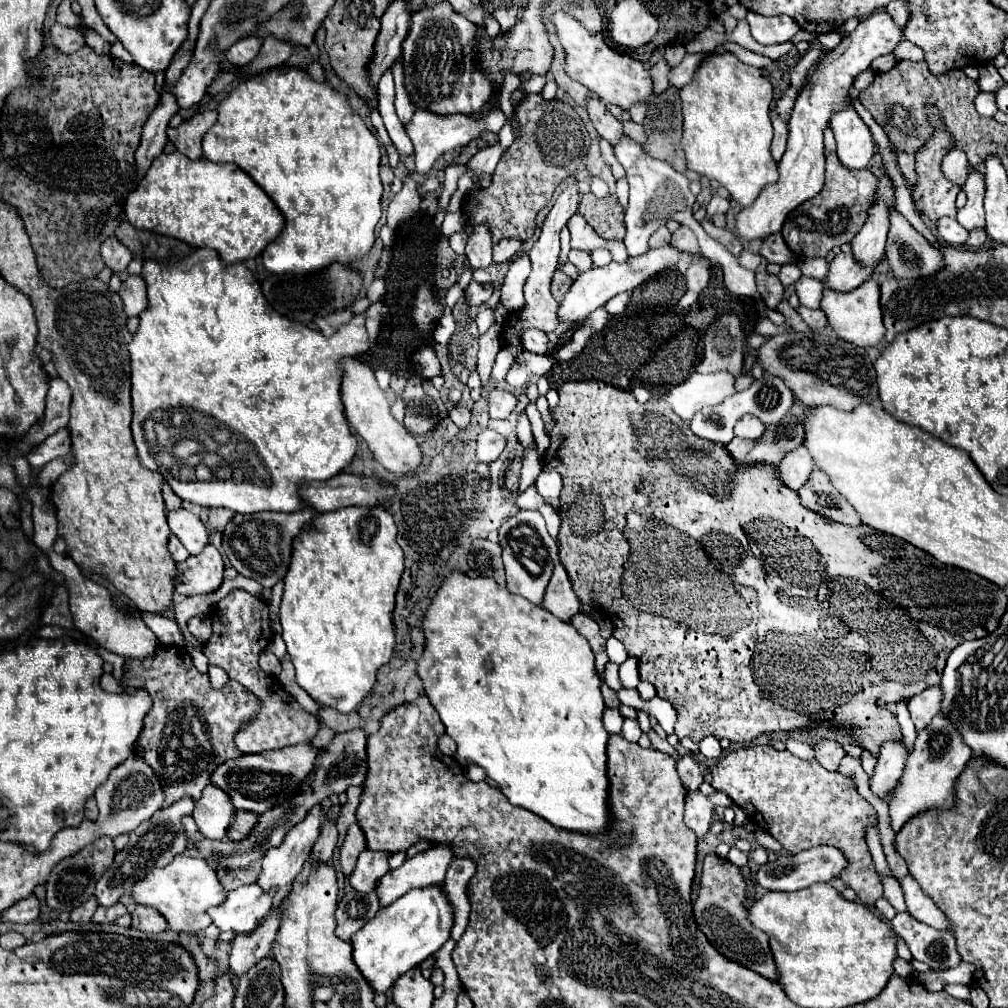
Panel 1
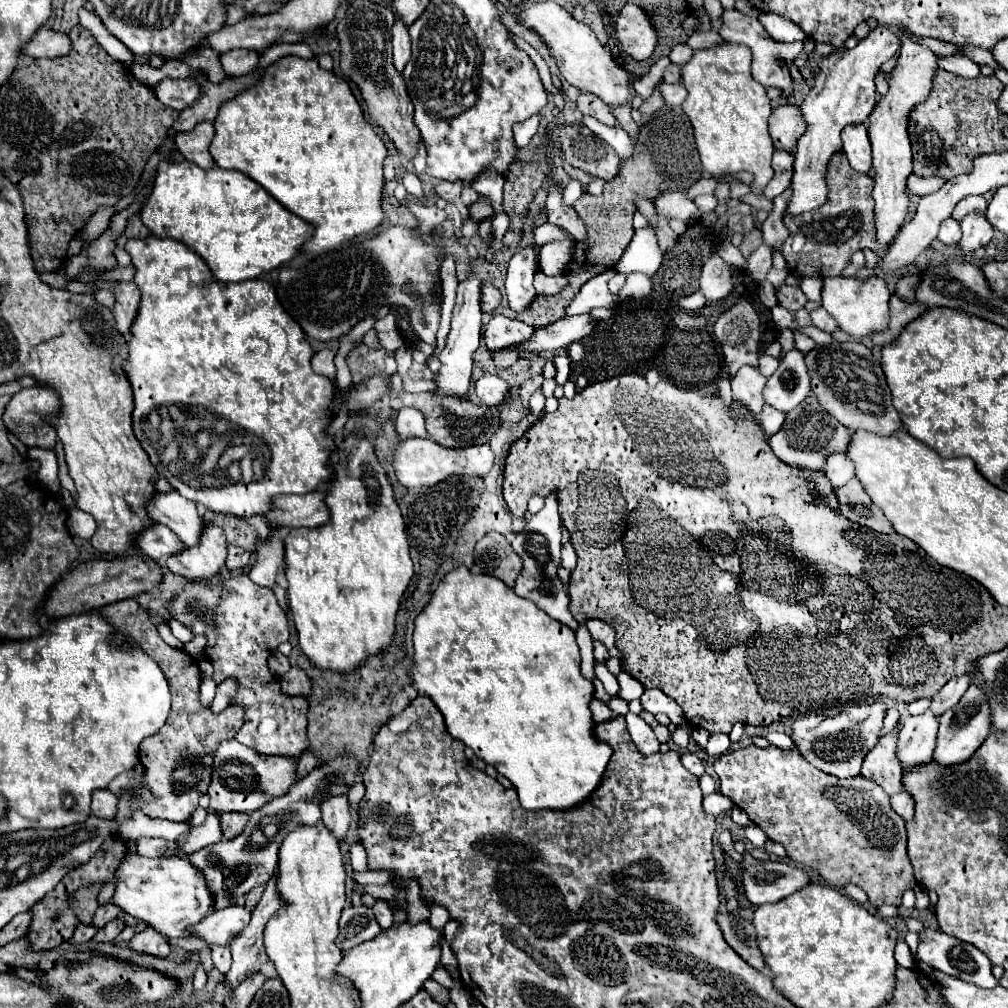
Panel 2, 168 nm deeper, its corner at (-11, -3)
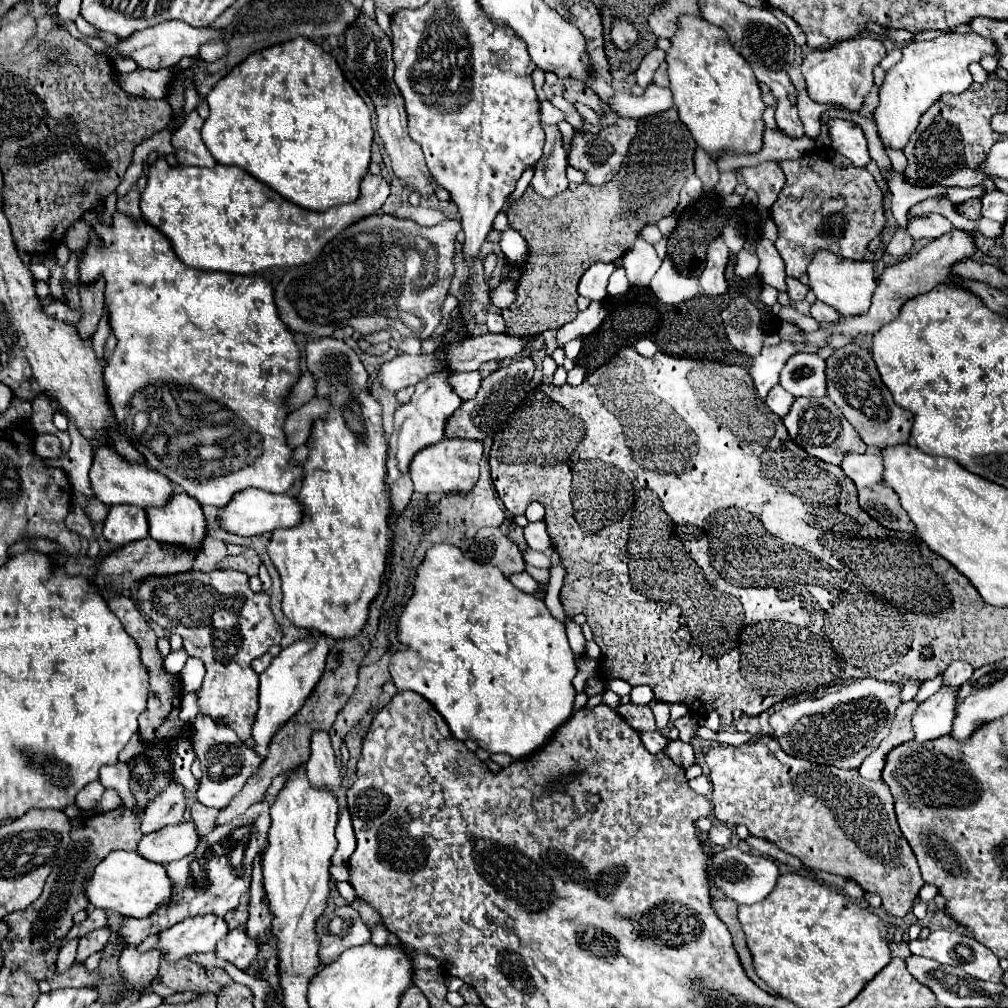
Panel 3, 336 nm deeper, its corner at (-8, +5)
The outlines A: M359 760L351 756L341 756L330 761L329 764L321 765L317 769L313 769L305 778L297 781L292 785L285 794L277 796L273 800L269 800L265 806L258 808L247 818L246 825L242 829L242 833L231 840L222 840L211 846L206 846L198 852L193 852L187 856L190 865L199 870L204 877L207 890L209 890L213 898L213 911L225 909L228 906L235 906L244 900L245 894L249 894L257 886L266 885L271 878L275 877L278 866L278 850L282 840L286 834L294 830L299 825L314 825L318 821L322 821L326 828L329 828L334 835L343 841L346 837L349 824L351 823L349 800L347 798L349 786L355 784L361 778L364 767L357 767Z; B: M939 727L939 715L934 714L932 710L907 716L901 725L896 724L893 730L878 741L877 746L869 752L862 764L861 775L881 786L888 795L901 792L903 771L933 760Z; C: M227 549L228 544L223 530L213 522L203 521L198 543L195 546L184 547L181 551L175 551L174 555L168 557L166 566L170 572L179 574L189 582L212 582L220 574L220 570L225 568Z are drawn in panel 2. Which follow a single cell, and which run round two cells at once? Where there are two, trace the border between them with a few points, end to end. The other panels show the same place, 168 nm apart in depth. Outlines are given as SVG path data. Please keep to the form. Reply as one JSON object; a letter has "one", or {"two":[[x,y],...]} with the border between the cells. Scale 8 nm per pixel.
{"A":{"two":[[346,795],[327,794],[322,798],[318,802],[321,820]]},"B":{"two":[[901,725],[896,744],[896,755],[904,769]]},"C":"one"}

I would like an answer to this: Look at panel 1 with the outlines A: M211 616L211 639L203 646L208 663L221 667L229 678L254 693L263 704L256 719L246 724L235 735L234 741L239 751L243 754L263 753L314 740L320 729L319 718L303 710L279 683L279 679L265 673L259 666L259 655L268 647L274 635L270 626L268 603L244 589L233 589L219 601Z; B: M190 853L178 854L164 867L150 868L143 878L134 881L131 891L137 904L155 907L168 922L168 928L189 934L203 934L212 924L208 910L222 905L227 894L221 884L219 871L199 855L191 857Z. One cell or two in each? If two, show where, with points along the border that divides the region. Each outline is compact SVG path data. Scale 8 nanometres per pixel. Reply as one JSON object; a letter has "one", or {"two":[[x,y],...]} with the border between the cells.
{"A":"one","B":"one"}

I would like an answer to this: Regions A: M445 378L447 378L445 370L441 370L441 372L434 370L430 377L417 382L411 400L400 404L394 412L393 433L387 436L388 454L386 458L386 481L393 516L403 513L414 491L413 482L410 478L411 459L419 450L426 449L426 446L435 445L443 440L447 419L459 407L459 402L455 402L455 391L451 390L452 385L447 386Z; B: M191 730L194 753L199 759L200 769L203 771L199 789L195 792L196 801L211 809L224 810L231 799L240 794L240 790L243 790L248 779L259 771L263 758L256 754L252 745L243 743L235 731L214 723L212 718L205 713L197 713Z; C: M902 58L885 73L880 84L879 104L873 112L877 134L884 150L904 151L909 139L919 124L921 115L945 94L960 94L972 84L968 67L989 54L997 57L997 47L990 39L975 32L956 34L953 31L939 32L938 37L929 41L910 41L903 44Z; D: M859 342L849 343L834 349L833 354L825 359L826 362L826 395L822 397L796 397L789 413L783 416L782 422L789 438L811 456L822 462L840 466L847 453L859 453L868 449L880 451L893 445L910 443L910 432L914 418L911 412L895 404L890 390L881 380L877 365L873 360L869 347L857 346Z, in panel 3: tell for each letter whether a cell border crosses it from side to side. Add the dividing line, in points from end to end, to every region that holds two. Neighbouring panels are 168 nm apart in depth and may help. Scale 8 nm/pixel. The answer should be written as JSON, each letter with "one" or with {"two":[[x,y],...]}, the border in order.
{"A":"one","B":"one","C":"one","D":{"two":[[826,394],[848,421],[868,448]]}}

